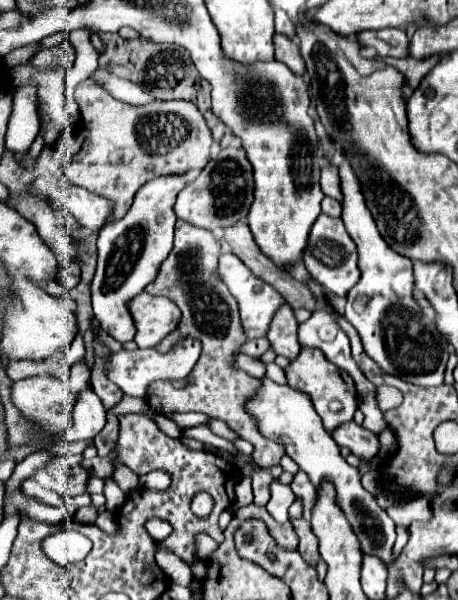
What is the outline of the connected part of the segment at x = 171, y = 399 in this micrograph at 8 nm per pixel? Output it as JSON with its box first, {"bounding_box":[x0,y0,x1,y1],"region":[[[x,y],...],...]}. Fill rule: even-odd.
{"bounding_box":[145,220,285,468],"region":[[[177,220],[173,250],[163,260],[157,278],[145,288],[145,292],[167,296],[181,310],[181,322],[177,330],[165,336],[165,340],[159,342],[157,350],[165,352],[169,350],[173,340],[181,338],[181,334],[193,334],[193,338],[201,340],[203,354],[201,354],[201,362],[197,362],[189,378],[181,382],[157,380],[151,386],[147,386],[145,398],[149,402],[149,408],[153,408],[159,414],[200,412],[211,418],[225,420],[243,440],[249,440],[255,446],[253,460],[261,468],[271,468],[279,464],[281,456],[285,454],[285,448],[265,438],[257,428],[257,420],[245,409],[245,401],[257,394],[261,382],[243,370],[235,370],[233,366],[235,356],[247,338],[245,334],[241,334],[241,322],[239,322],[239,310],[235,298],[229,294],[223,282],[217,282],[217,278],[213,278],[213,270],[217,266],[221,248],[223,242],[217,234],[205,228],[197,228],[189,222]]]}

